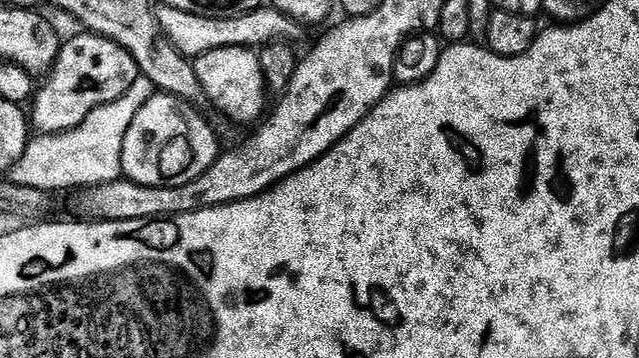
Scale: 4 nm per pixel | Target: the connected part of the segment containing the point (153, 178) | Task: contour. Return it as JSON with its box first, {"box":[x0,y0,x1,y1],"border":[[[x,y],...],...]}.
{"box":[122,92,220,187],"border":[[[155,92],[153,97],[136,111],[136,119],[132,119],[132,127],[128,127],[128,135],[124,135],[124,151],[122,152],[122,171],[129,180],[138,185],[148,187],[180,187],[180,183],[192,183],[220,156],[218,137],[214,129],[197,113],[193,104],[180,97],[166,92]]]}

